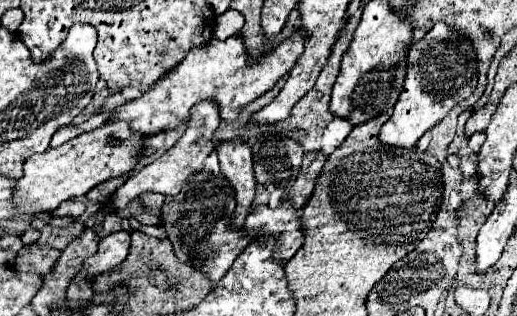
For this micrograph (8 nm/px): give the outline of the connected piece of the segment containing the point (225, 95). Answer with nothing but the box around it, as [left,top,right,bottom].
[109,29,305,135]

